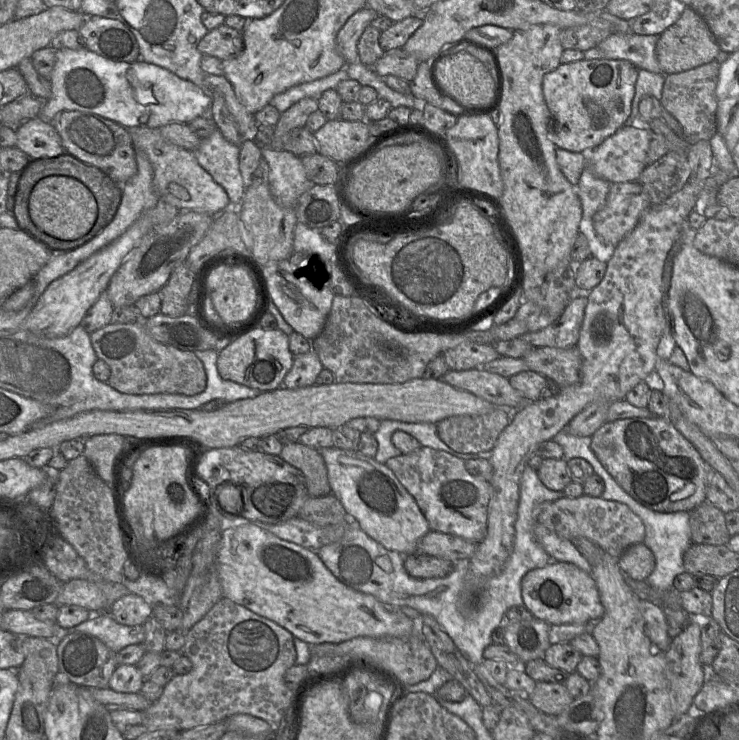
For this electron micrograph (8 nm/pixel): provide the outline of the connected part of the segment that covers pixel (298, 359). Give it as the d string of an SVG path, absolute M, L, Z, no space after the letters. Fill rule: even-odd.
M314 351L294 356L293 365L285 375L282 387L297 389L315 385L315 379L323 366Z

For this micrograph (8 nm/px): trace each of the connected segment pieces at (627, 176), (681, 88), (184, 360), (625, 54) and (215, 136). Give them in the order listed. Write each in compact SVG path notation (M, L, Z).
M625 124L616 133L614 133L613 135L609 136L608 138L606 138L600 145L598 145L597 147L592 149L590 152L580 152L580 153L586 153L586 165L589 164L592 172L597 177L599 177L601 179L604 179L604 180L606 180L606 181L608 181L610 183L634 182L634 181L638 180L638 178L640 177L640 174L642 173L642 171L646 167L645 160L646 160L646 156L647 156L647 153L648 153L648 148L649 148L651 139L652 139L652 132L650 131L649 127L638 128L638 127L634 127L632 125L629 125L629 124Z
M715 60L688 71L665 75L660 102L663 108L680 123L685 140L690 145L700 140L710 141L717 132L716 86L721 64Z
M142 319L134 323L109 323L92 332L90 340L98 359L110 368L107 383L118 392L193 396L203 392L206 387L206 373L195 353L156 341L147 332Z
M613 33L597 46L605 59L627 60L638 69L663 73L656 58L659 35Z
M219 129L201 140L200 146L191 152L201 167L224 188L231 207L238 207L247 186L247 179L240 171L240 147L228 142Z

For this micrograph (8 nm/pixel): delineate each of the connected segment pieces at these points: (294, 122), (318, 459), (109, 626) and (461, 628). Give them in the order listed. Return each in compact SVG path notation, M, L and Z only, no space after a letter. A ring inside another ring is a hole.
M304 98L280 115L274 127L270 148L282 148L283 137L290 131L305 127L308 117L318 110L318 99Z
M292 442L283 445L279 457L302 472L309 497L321 497L331 493L327 468L318 450Z
M102 612L98 617L92 618L81 624L59 629L52 638L44 638L58 646L62 639L73 632L90 634L102 641L114 653L118 653L126 646L133 644L143 644L145 640L144 625L127 626L116 622L110 613Z
M528 465L524 467L519 487L512 554L502 570L487 580L468 607L463 601L468 562L456 563L454 570L442 578L414 578L404 568L403 555L386 549L370 538L362 531L357 520L350 515L348 515L347 530L341 540L312 551L320 557L340 582L353 590L370 594L388 607L409 606L420 614L435 618L463 656L472 665L477 665L484 659L485 648L493 643L492 632L504 624L506 612L511 607L524 606L521 583L529 571L543 568L556 561L573 564L592 574L591 564L577 550L571 540L557 536L538 523L541 504L562 497L564 497L562 492L548 489L533 468Z

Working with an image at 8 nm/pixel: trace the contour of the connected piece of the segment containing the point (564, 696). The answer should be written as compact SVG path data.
M541 681L527 697L537 709L554 716L563 712L575 699L565 685Z

